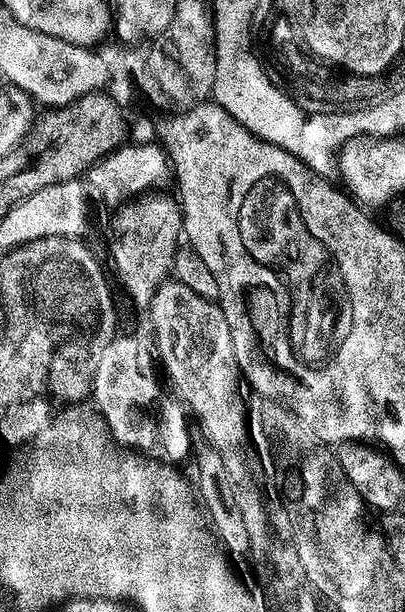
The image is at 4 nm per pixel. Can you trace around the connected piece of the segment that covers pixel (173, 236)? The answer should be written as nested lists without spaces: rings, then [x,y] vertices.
[[[144,194],[131,202],[125,203],[115,213],[116,225],[112,228],[112,241],[108,244],[108,252],[112,255],[112,268],[124,287],[124,292],[136,304],[151,305],[154,294],[165,283],[166,277],[173,271],[173,261],[178,253],[176,243],[182,240],[182,213],[179,203],[160,194]]]

